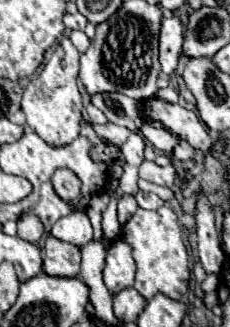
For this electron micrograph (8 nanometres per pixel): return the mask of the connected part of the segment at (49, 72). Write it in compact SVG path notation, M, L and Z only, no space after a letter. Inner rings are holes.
M67 36L61 38L57 50L51 60L43 66L41 74L29 82L23 92L21 108L27 116L27 124L49 144L49 146L65 146L79 136L81 122L81 94L77 88L77 70L79 70L79 52L71 44Z

